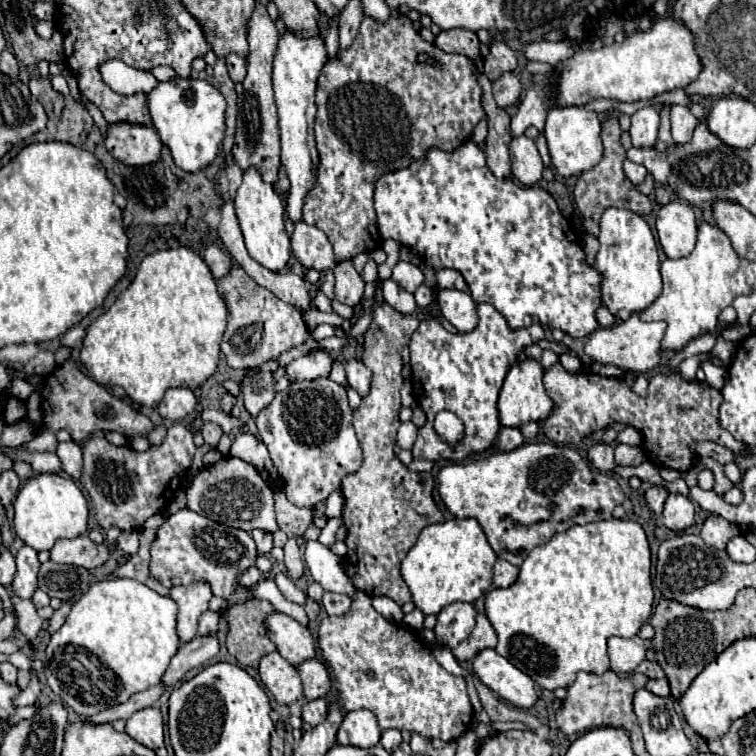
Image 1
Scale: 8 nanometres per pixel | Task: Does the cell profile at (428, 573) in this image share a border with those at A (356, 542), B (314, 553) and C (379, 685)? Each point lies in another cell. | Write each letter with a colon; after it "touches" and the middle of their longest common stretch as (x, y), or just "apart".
A: touches (407, 553)
B: apart
C: apart

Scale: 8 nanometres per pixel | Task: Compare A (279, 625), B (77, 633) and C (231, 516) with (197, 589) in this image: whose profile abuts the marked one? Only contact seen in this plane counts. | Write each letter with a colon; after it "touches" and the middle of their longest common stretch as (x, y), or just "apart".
A: apart
B: touches (175, 617)
C: apart

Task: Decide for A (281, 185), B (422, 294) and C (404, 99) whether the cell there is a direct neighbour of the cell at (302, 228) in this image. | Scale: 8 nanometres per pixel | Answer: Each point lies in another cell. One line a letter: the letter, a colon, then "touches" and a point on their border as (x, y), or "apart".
A: apart
B: apart
C: touches (325, 235)

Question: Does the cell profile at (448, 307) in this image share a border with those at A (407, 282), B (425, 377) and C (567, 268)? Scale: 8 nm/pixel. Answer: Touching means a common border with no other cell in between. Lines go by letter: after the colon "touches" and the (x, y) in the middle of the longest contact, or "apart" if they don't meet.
A: apart
B: touches (477, 321)
C: touches (472, 297)

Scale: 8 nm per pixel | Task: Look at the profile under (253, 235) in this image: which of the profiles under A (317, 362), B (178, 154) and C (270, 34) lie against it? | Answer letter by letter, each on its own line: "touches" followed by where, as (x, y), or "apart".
A: apart
B: apart
C: touches (260, 172)

